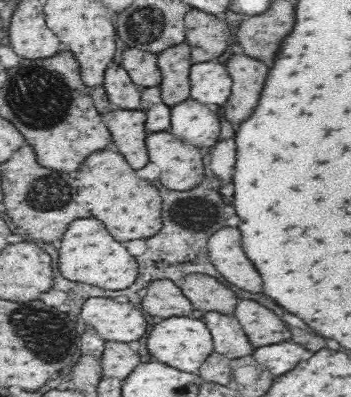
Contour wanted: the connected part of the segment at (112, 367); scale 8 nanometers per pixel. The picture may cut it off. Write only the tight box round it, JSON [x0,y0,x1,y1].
[100,341,139,378]

